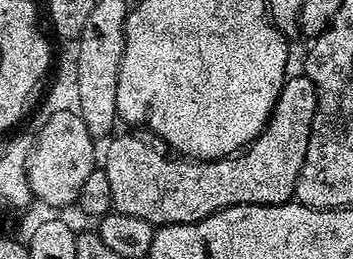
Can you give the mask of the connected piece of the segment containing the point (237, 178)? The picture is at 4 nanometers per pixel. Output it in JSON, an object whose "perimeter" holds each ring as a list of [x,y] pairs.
{"perimeter":[[[304,75],[290,76],[281,88],[265,130],[244,151],[232,157],[219,157],[215,161],[182,159],[180,156],[170,155],[164,148],[156,149],[152,140],[149,142],[136,137],[133,134],[136,132],[133,131],[125,131],[129,133],[122,137],[114,136],[105,149],[105,157],[103,153],[103,167],[111,182],[113,208],[118,213],[136,215],[138,219],[147,219],[147,223],[160,227],[202,221],[221,209],[230,209],[236,205],[284,205],[285,202],[294,200],[297,192],[299,171],[303,171],[303,163],[307,159],[307,143],[311,139],[316,110],[315,83],[311,83],[311,79]]]}

